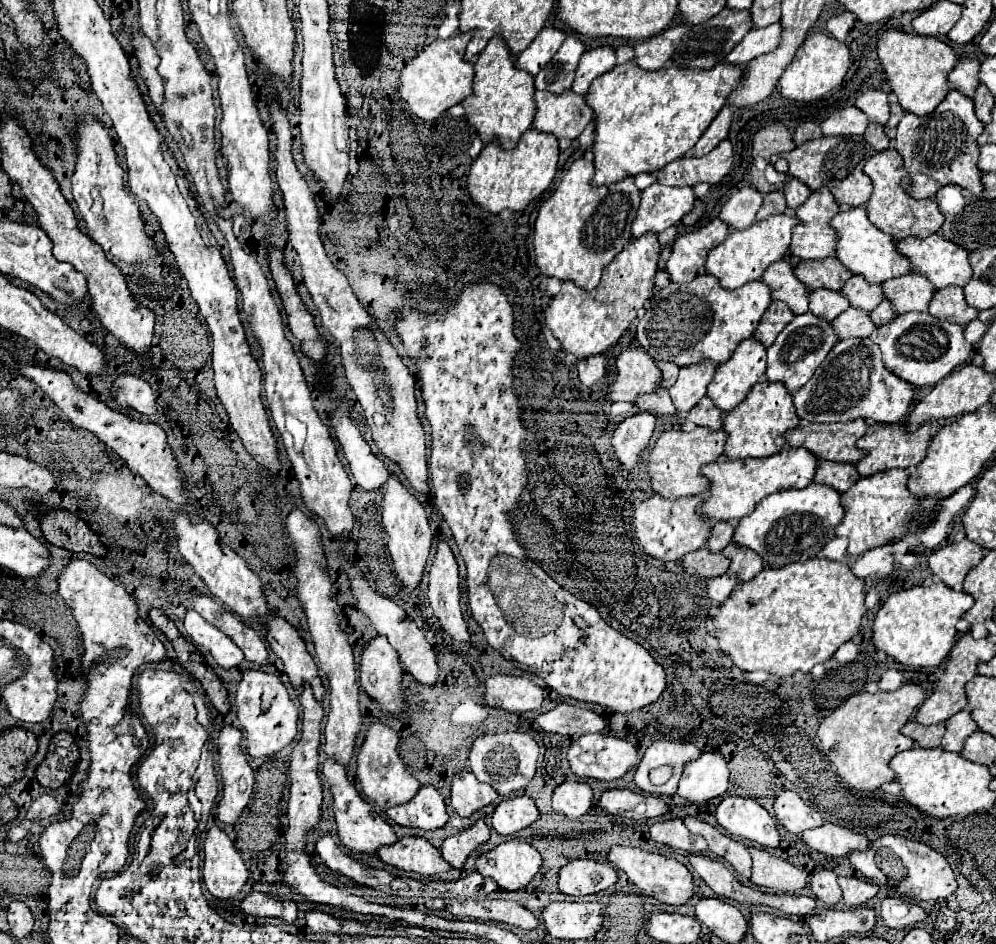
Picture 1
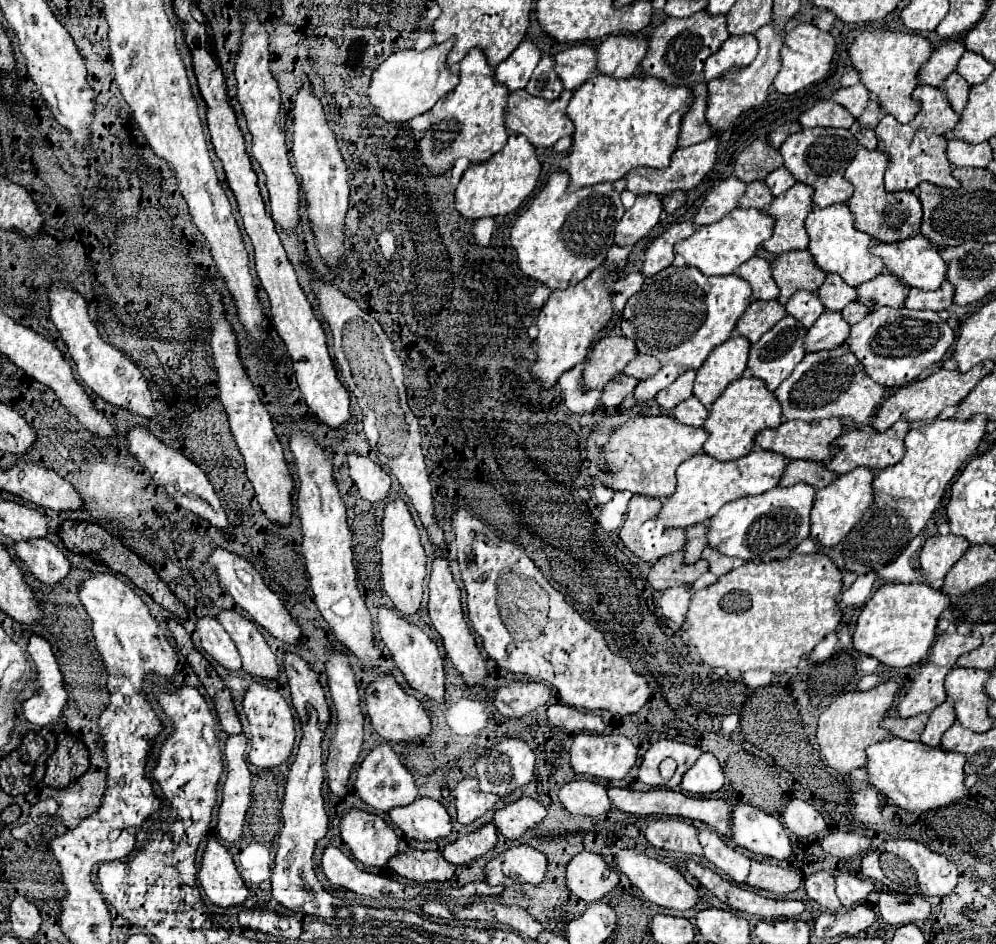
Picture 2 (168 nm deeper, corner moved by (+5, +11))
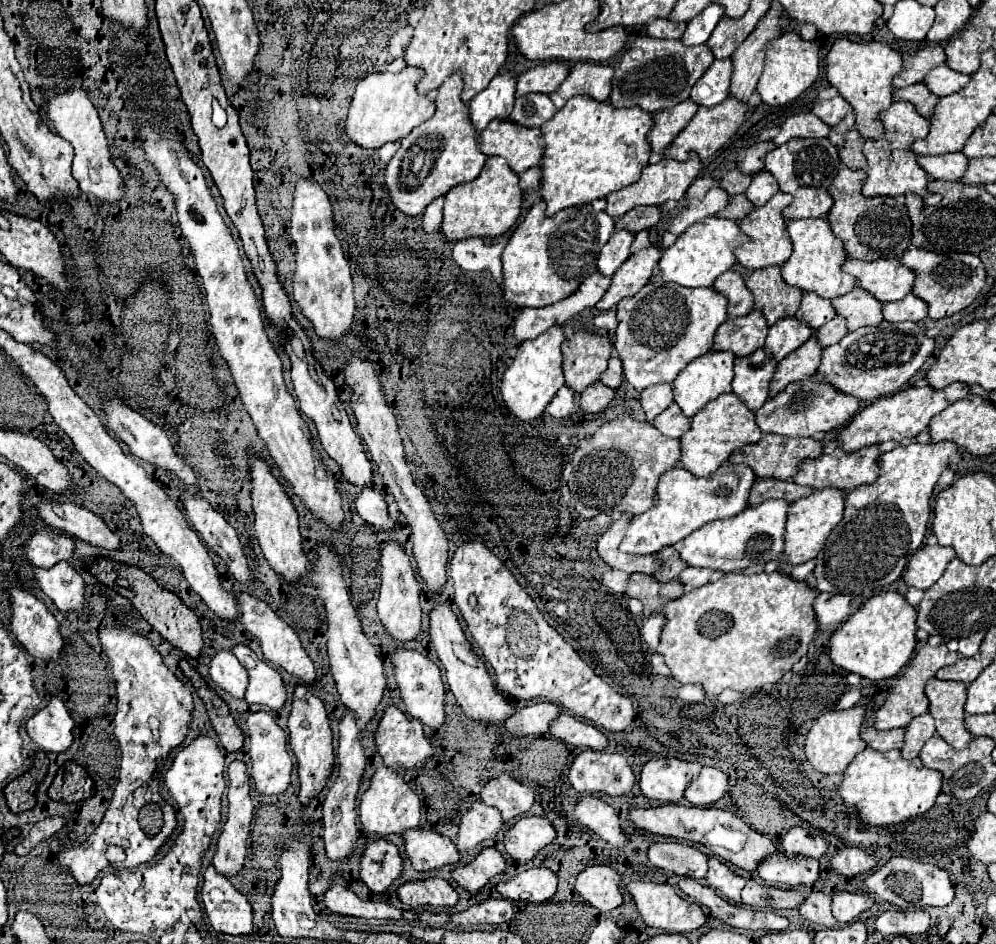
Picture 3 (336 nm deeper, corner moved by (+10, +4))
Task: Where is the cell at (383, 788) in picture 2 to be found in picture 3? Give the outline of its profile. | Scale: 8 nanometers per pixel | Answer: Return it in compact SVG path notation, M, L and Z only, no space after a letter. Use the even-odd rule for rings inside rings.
M378 767L376 773L370 779L368 789L360 797L360 823L364 831L376 837L386 837L390 833L402 833L404 829L416 827L420 821L420 799L418 795L410 789L410 785L398 775L396 769L392 767Z

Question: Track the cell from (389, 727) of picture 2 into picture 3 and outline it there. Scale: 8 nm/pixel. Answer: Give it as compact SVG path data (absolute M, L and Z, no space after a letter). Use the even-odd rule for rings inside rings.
M398 707L384 709L374 741L384 765L394 769L416 769L432 755L432 747L424 735L424 725L412 723Z

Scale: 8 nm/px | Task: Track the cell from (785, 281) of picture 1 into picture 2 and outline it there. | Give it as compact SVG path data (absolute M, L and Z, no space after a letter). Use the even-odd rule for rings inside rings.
M749 258L745 264L739 266L735 272L739 278L745 278L751 288L753 300L775 300L777 298L777 284L769 274L769 262L763 258Z

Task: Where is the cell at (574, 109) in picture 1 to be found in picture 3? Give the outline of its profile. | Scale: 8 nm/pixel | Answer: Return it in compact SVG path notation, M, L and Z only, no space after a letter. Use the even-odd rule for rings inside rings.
M492 121L492 125L480 133L480 151L504 157L516 173L522 173L528 167L540 165L540 129L524 129L512 121Z

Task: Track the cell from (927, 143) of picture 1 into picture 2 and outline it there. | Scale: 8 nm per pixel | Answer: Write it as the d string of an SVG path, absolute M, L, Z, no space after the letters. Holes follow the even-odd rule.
M917 86L911 98L921 104L921 110L909 124L899 124L895 118L883 116L883 120L875 128L877 150L887 154L889 158L889 166L885 170L885 190L889 192L915 190L921 182L955 190L959 182L951 176L951 166L949 160L945 158L947 140L941 138L941 134L957 124L957 112L949 110L949 102L945 102L945 94L941 94L941 90L933 86Z

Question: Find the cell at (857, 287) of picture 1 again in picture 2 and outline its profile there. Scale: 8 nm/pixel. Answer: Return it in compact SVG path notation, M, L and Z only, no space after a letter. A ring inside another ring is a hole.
M829 274L825 278L825 282L821 284L821 288L817 290L817 296L821 300L821 304L825 306L825 310L843 310L847 304L857 300L857 292L851 286L845 286L845 282L841 282L841 278L837 278L835 274Z

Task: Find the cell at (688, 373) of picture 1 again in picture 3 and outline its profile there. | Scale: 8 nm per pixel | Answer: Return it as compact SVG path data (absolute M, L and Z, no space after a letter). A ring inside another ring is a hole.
M652 385L642 391L640 403L644 407L644 413L648 419L654 419L660 415L668 405L672 405L672 387L670 385Z

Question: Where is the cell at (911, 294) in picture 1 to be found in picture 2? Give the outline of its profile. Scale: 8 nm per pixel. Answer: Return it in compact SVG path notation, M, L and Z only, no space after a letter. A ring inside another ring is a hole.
M879 274L877 278L857 286L855 290L857 300L865 304L869 310L877 310L881 306L901 308L905 294L909 292L907 286L897 286L897 282L893 282L893 278L889 278L887 274Z

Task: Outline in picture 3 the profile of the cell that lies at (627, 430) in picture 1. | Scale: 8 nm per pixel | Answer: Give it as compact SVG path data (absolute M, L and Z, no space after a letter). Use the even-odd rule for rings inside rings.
M648 283L634 297L626 297L616 305L616 317L618 329L614 349L622 359L624 377L636 391L644 391L656 383L672 383L680 369L712 349L716 329L728 319L728 301L724 301L724 297L720 297L720 293L710 287L688 289L682 285Z

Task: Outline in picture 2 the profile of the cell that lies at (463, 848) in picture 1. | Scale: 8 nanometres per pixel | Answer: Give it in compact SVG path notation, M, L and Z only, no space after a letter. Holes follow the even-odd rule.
M487 824L471 834L465 834L457 842L445 846L443 856L447 862L455 866L463 866L485 856L489 850L495 848L495 844L497 844L497 830L493 824Z

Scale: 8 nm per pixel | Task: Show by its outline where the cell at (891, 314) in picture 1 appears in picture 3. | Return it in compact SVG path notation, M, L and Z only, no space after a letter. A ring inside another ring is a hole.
M836 315L832 321L828 321L826 325L822 325L820 329L816 329L816 337L818 337L818 341L820 341L824 347L834 345L834 343L840 341L846 333L848 333L846 321L840 319L838 315Z

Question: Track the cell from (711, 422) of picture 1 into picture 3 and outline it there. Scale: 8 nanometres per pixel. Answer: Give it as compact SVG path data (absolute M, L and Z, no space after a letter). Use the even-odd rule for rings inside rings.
M672 403L666 411L662 411L656 419L654 419L654 427L666 435L666 437L682 437L688 429L690 429L690 417L684 417L684 413L680 413L680 407L676 403Z

